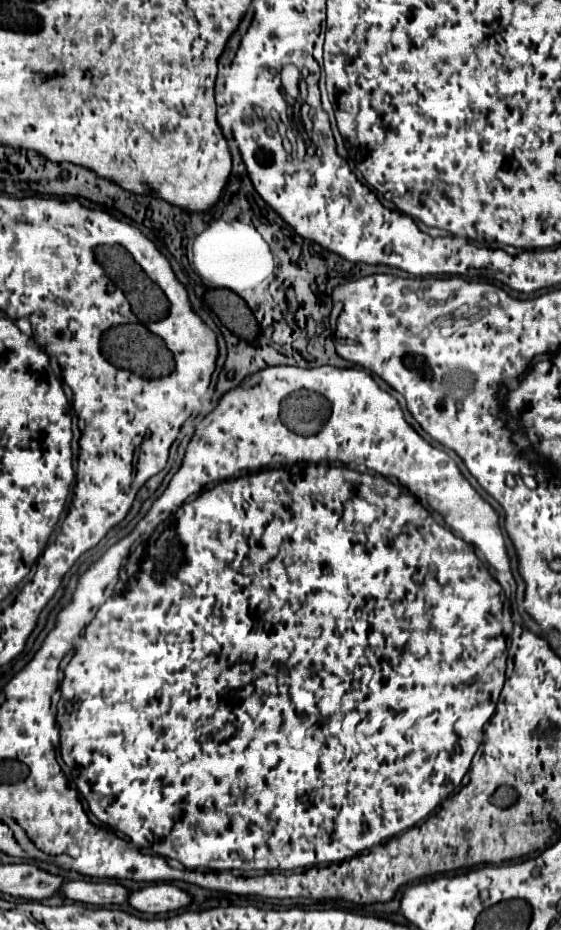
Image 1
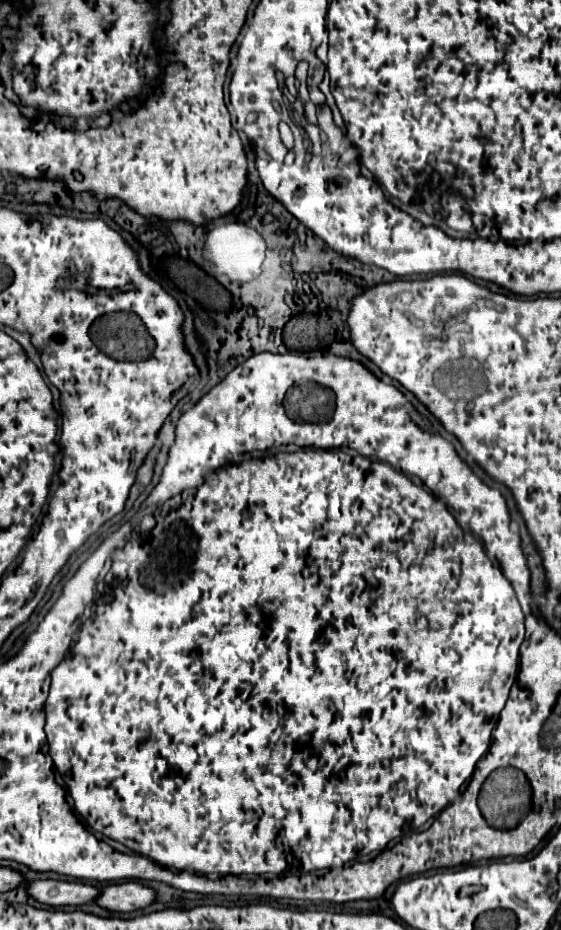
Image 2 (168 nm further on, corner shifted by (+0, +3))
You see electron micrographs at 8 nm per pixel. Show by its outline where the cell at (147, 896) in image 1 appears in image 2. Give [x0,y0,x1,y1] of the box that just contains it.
[96,882,156,912]

